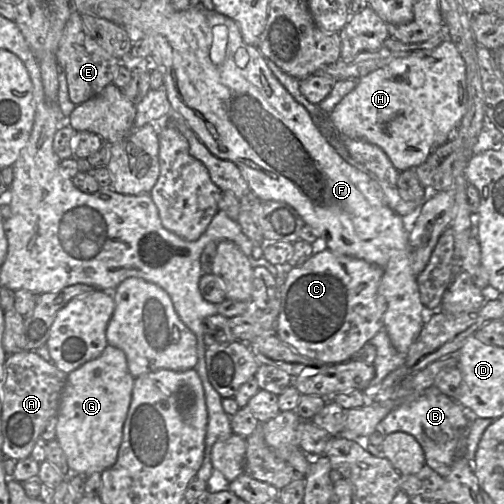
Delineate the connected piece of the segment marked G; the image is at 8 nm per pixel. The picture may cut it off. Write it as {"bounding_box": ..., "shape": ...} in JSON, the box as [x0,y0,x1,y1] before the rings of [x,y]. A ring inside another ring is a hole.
{"bounding_box":[55,344,134,476],"shape":[[[109,344],[99,357],[67,375],[56,414],[55,440],[66,456],[71,473],[82,476],[101,474],[115,464],[134,381],[125,353]]]}

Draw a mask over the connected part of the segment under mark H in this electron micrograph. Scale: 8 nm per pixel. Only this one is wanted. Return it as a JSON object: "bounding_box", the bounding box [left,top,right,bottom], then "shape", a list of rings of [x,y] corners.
{"bounding_box":[327,41,466,172],"shape":[[[451,41],[442,42],[432,51],[416,51],[410,56],[396,58],[357,82],[357,86],[327,115],[328,122],[341,136],[380,147],[399,172],[423,164],[436,148],[449,140],[450,133],[458,128],[466,112],[466,65]]]}

